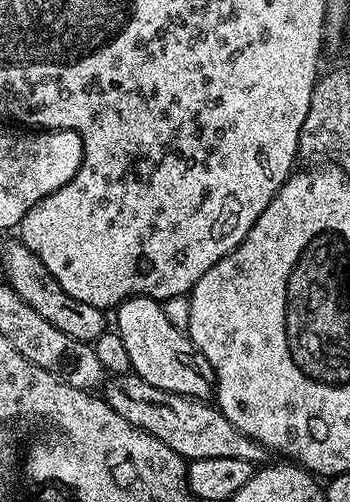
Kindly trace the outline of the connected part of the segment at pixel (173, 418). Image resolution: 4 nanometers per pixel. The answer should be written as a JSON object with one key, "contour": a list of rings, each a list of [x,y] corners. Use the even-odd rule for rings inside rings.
{"contour":[[[132,373],[109,375],[103,383],[103,398],[107,405],[111,405],[111,409],[115,409],[115,413],[119,413],[119,417],[124,417],[127,421],[131,421],[131,425],[159,437],[159,441],[163,441],[163,445],[175,449],[175,453],[179,453],[181,458],[186,461],[203,457],[239,457],[239,461],[261,465],[268,460],[265,458],[270,458],[269,448],[263,446],[257,439],[247,437],[247,433],[235,429],[235,425],[231,425],[231,421],[227,421],[227,417],[221,414],[220,407],[209,401],[191,399],[187,395],[176,395],[170,391],[159,389],[155,385],[147,385],[147,381],[143,381],[143,377],[138,375]]]}

